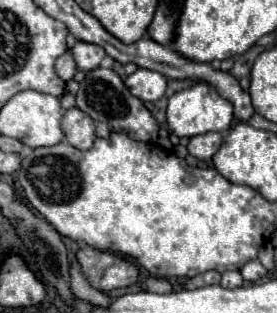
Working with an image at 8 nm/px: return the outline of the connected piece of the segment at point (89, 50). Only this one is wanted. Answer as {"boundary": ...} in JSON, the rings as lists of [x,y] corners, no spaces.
{"boundary":[[[77,41],[75,47],[71,49],[71,53],[73,53],[75,61],[77,61],[77,67],[85,69],[85,71],[91,71],[91,69],[99,67],[101,59],[105,57],[105,51],[99,45],[85,43],[85,41]]]}

